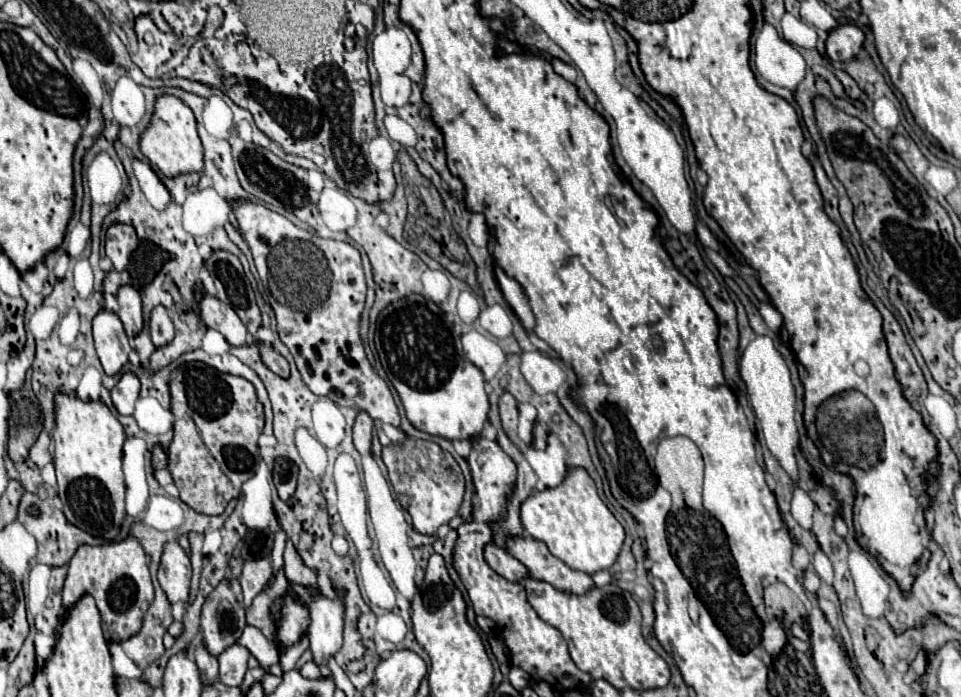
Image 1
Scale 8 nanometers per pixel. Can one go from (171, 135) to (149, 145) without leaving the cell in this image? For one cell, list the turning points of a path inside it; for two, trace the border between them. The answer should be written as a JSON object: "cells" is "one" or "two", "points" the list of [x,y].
{"cells":"one","points":[[160,140]]}

